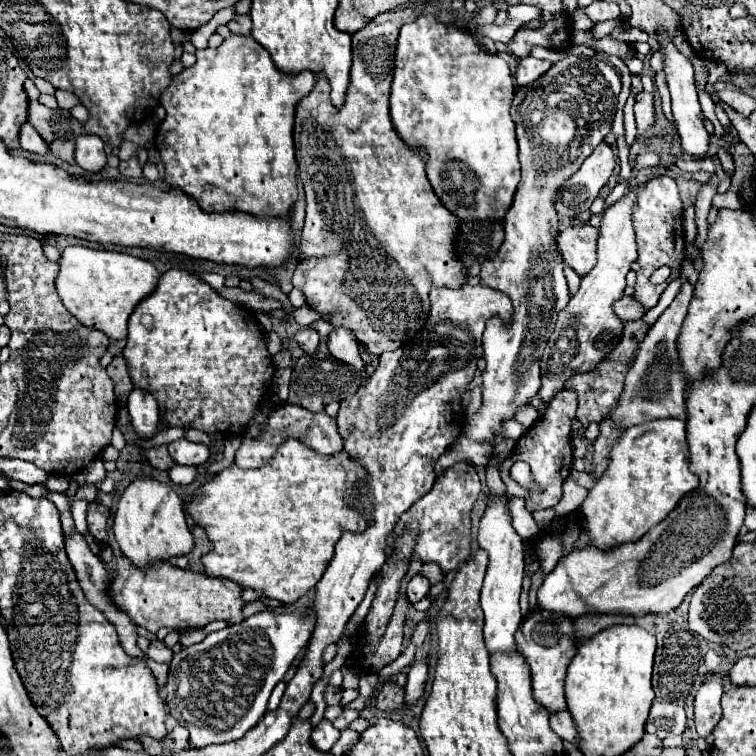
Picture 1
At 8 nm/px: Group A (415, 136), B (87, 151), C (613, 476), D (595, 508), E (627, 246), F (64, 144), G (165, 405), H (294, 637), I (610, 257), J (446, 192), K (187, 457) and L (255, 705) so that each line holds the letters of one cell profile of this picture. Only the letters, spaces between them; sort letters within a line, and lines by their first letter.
A J
B
C D
E I
F
G
H L
K

